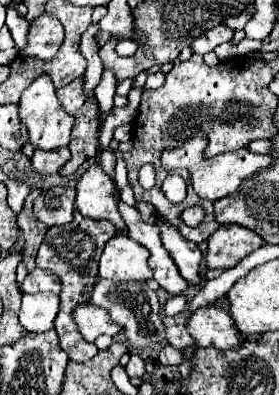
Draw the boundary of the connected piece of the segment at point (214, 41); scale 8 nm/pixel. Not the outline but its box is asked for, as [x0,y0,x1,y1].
[192,25,234,55]

